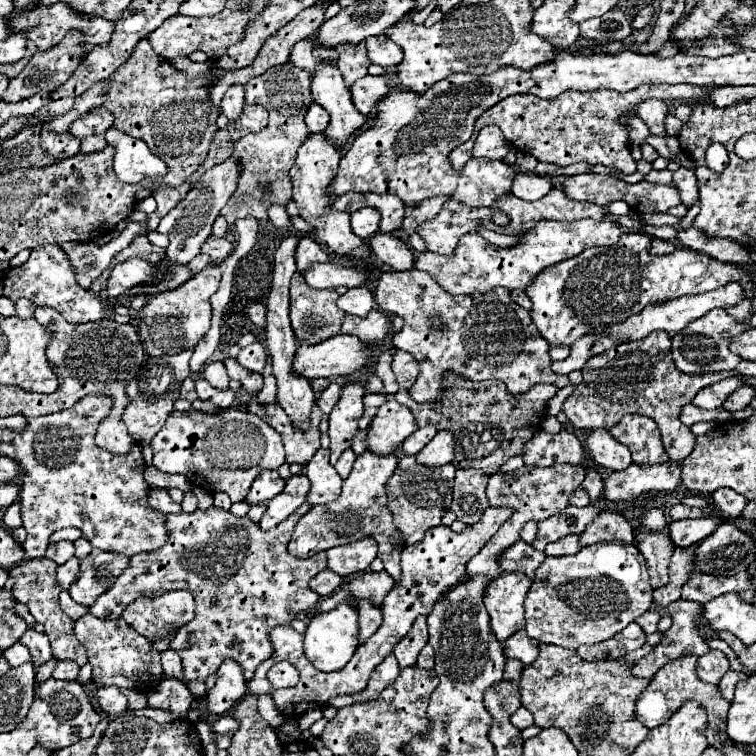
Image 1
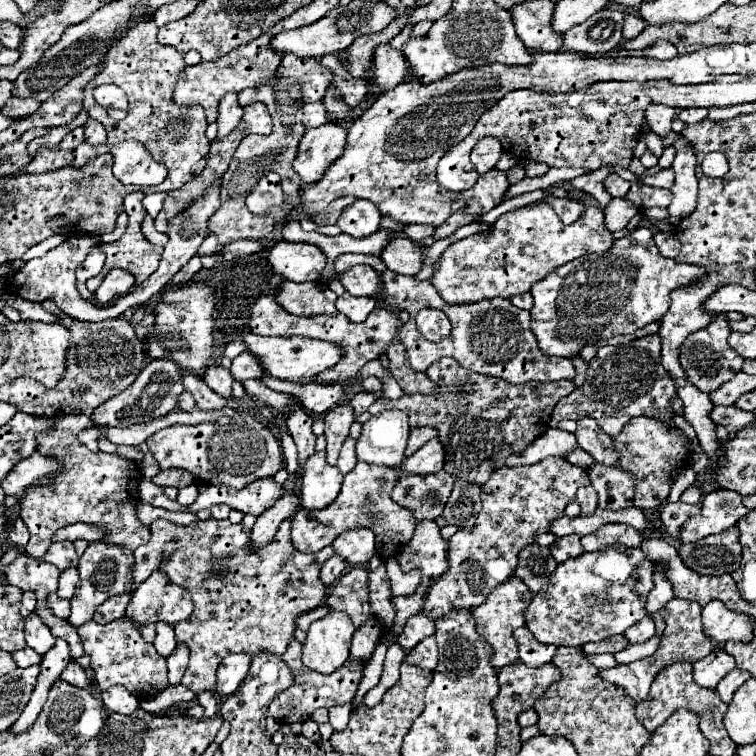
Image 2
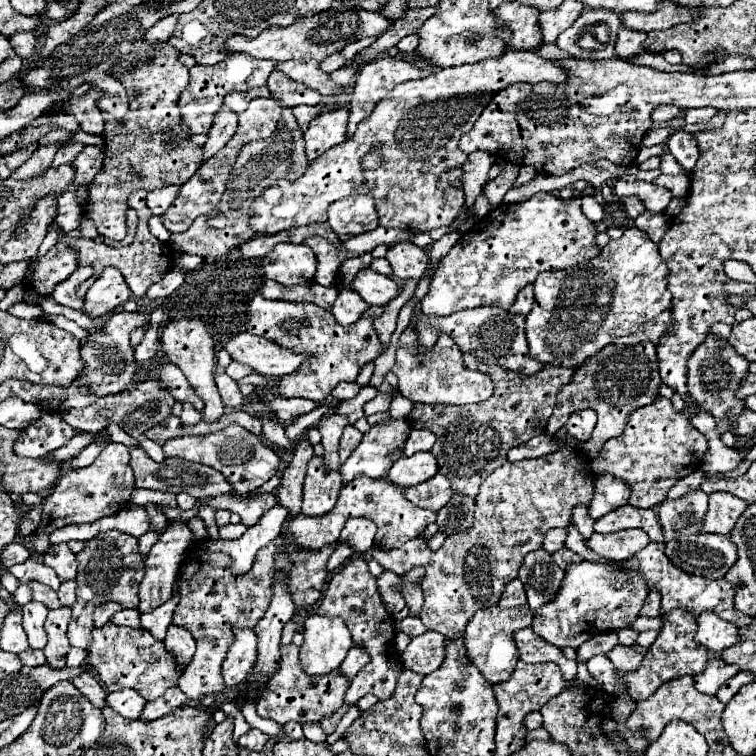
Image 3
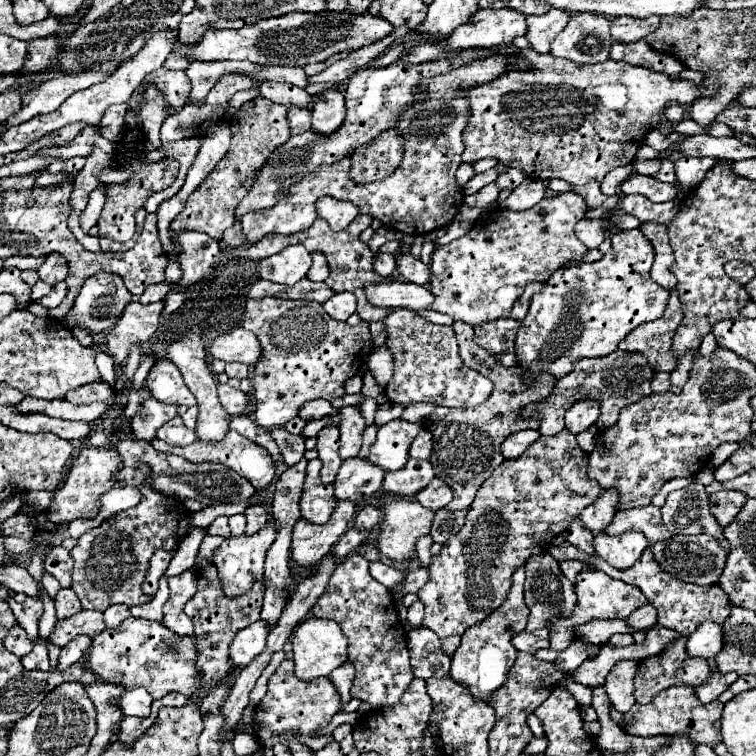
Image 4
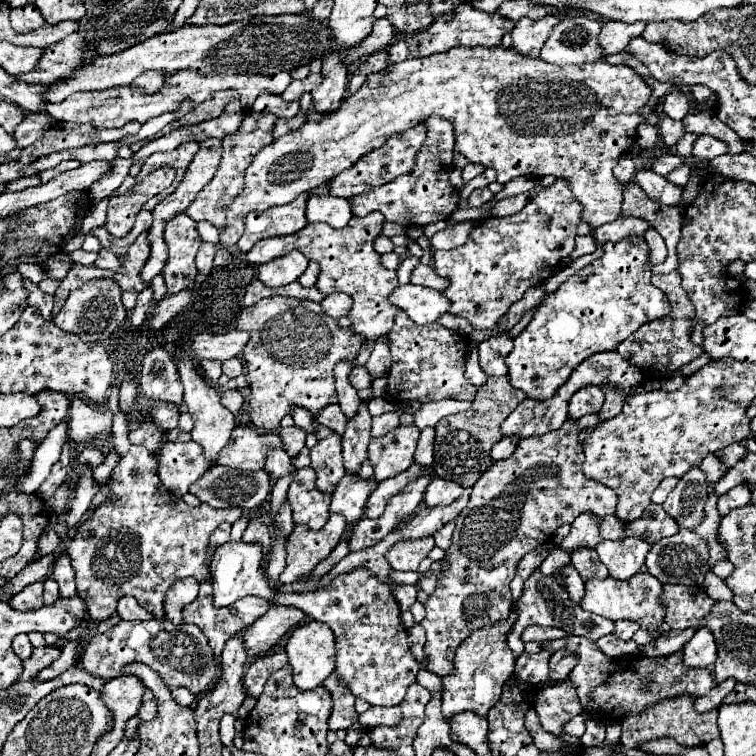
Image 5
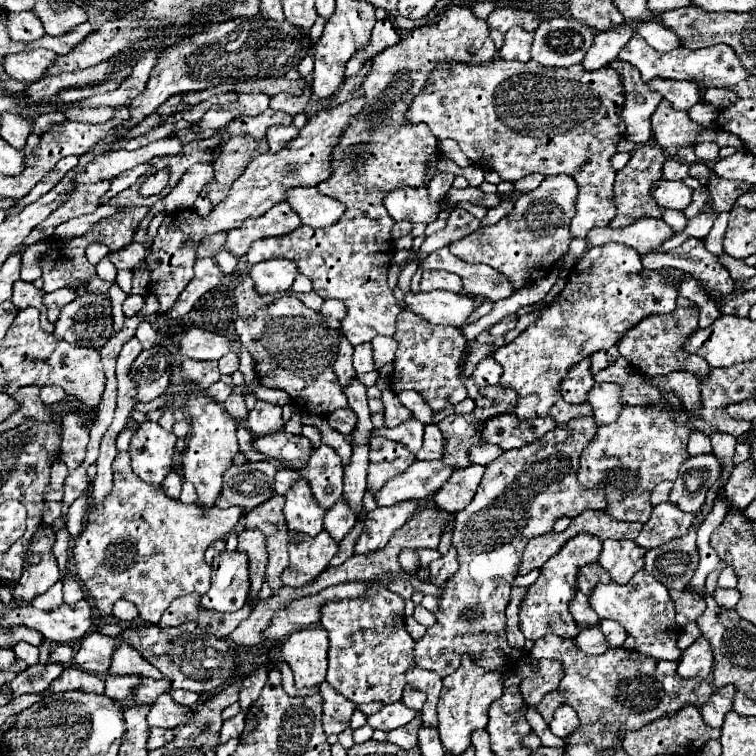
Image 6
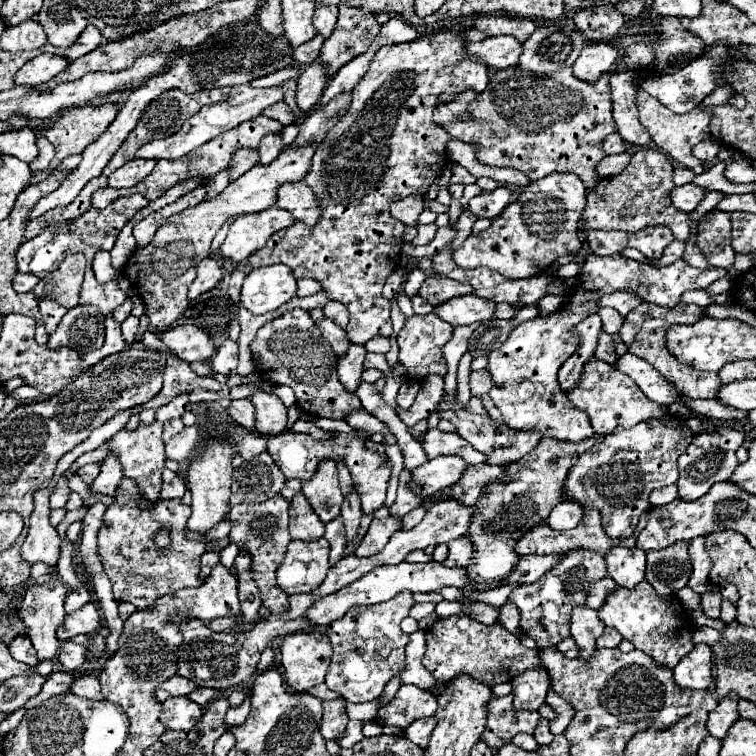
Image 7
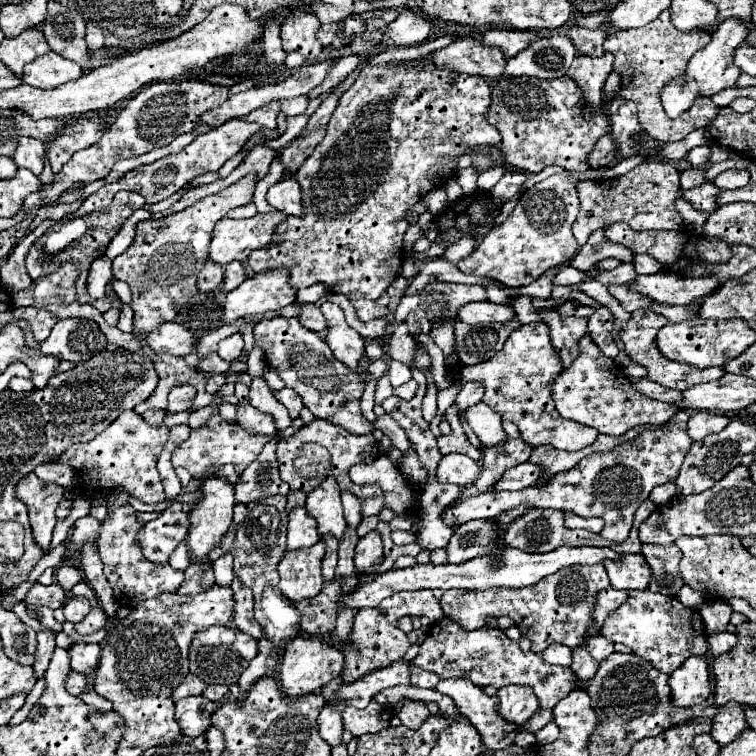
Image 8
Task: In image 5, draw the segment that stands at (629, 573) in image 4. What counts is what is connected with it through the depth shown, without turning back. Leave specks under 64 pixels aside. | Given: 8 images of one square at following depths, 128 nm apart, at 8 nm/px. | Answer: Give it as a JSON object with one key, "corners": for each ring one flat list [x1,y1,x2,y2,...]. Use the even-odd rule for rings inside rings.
{"corners":[[554,546,550,550,550,554,546,556,546,560,540,564,540,570,542,570,542,574,552,574,566,564,568,564,568,552,562,550,562,546],[664,584,660,598,666,606,664,622,676,630,698,630,702,626,702,620,710,614,712,606,716,604,716,600,712,600,704,590,696,586]]}

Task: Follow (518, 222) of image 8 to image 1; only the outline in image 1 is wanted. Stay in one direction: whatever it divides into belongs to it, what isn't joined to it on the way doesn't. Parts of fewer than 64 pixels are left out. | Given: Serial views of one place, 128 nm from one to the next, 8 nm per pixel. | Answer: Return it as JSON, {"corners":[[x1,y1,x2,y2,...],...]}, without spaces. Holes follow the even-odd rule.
{"corners":[[608,218,578,220,578,222,554,222,554,220,538,222,530,232,522,236,522,242,514,248,496,248,488,240,482,240,478,232,468,232,460,238,450,258,434,252,420,252,416,254,414,268,428,272,450,294,486,292,496,286,504,286,508,290,516,288,524,290,546,266,574,258,592,246,612,246,620,240,620,234,622,228]]}

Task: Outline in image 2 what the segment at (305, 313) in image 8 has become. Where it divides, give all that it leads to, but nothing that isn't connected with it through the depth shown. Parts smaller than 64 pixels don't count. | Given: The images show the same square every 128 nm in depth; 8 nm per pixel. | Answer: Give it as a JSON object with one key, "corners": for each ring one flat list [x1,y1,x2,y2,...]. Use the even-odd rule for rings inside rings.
{"corners":[[346,438,344,446,340,450,340,458,338,458,338,464,336,466,338,466,338,470,342,474,348,474,348,470,354,468,356,462,358,462,356,460,356,440,354,438]]}

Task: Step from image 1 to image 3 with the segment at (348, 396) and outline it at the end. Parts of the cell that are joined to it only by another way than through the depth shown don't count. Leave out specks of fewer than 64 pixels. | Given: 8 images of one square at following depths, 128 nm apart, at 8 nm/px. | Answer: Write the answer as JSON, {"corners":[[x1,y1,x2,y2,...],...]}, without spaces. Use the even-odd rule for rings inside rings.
{"corners":[[326,414,318,422,318,430,322,434,322,446,324,446,324,462,330,470,338,470,338,442,342,436,342,430,348,426,348,418,342,414]]}

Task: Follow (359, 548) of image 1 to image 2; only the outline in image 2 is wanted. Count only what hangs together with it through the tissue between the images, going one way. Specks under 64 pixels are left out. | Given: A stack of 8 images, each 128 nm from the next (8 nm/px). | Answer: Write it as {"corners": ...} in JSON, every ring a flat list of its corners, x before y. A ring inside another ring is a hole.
{"corners":[[354,528,354,530,346,532,346,534,340,534,332,542,332,548,350,566,366,564,376,554,374,532,372,530,366,530,366,528]]}

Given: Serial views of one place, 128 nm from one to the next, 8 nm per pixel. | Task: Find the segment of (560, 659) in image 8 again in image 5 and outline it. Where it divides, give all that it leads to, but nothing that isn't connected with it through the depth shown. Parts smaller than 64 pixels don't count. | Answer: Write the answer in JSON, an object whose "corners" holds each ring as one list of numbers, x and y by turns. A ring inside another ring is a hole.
{"corners":[[610,634,610,636,598,640,598,648,600,648,606,656,610,656,610,658,620,658,620,656,630,656,630,654,634,654,636,648,638,648,638,644,636,644,634,640,624,642,624,640,620,640,618,636]]}

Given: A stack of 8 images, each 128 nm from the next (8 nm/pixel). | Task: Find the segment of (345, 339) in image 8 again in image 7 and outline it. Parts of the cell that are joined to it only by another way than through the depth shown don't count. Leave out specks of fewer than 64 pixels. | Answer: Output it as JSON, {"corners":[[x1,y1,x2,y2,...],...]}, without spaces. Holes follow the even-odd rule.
{"corners":[[328,302,324,306,324,316,342,328,346,328,346,324,348,324,348,310,340,302],[352,344,350,346,350,356,338,360,338,378,342,382,342,386,346,390,350,390,350,394,356,394,356,388,362,384,362,362,364,362,366,350,364,346]]}

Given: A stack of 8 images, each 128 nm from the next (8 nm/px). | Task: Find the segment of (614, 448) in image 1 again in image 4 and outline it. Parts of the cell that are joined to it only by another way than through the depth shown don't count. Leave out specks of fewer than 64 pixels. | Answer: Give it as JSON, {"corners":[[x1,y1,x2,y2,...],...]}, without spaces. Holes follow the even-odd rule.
{"corners":[[582,400,576,402,568,412,566,412,566,430,570,434,580,434,586,428,590,428,600,414,600,406,594,400]]}

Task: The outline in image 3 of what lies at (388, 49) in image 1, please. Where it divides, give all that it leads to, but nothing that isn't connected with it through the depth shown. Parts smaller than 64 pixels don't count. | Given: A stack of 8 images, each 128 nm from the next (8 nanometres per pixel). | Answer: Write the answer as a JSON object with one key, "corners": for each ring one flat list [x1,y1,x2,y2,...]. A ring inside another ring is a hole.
{"corners":[[382,56,366,62,356,76,356,84,350,94,352,102,348,104,348,136,354,134,358,122,372,114,372,108,382,100,386,92,390,92,400,82,416,80,420,76,424,76,424,72,402,58]]}

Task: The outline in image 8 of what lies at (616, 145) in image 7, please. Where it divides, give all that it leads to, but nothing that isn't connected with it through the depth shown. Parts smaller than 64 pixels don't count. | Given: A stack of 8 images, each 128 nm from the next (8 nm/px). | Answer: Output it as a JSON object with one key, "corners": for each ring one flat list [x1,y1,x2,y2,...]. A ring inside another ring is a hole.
{"corners":[[606,134,598,140,596,148,592,150,592,154,588,158,588,164,592,168,600,168,600,166,610,166,614,160,616,160,616,144,612,142,610,134]]}

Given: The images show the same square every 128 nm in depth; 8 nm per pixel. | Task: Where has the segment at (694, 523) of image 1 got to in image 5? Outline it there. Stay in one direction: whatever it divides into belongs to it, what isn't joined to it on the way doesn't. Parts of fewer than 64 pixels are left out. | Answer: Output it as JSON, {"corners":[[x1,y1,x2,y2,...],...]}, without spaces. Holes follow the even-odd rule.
{"corners":[[736,486,718,498,718,512,720,512,720,516,726,516,730,510,740,508,748,502,750,502,750,488,748,486]]}

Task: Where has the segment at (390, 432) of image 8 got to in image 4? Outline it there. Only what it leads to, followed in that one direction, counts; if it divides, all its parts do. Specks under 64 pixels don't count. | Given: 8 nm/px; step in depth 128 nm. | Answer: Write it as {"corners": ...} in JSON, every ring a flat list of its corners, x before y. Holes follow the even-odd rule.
{"corners":[[314,400,314,402,302,404,302,410,298,410,298,416,304,420,310,420,310,418,322,418,322,416,328,416,334,412,336,410,330,406,328,400]]}

